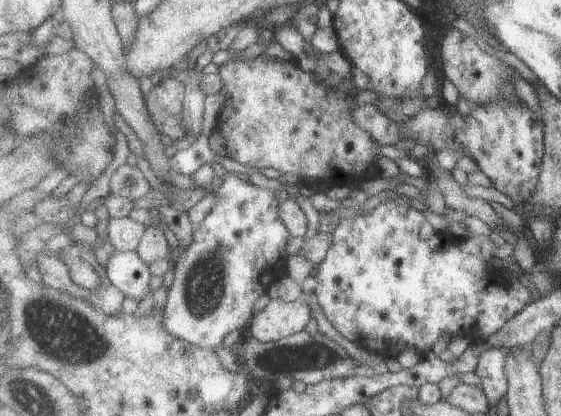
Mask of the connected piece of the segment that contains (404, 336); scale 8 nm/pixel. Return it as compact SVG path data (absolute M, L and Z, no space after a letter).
M388 201L379 204L370 212L360 212L352 216L352 218L342 219L342 224L338 226L338 230L334 233L334 246L330 248L330 254L318 266L315 276L319 284L316 289L320 305L323 307L325 316L333 323L333 326L342 333L345 337L361 344L370 352L382 356L383 359L388 360L392 357L398 356L405 348L412 348L416 353L426 358L432 351L435 344L440 344L440 340L444 340L444 336L448 336L448 332L452 336L460 336L462 332L468 332L470 328L474 328L474 332L480 336L481 339L488 339L494 336L496 332L500 332L512 318L516 318L528 305L532 303L532 293L528 290L528 286L520 280L514 281L510 286L502 286L496 288L494 286L494 278L492 272L488 270L488 262L494 258L494 254L498 252L498 244L492 240L492 236L476 235L469 239L459 239L453 233L437 233L435 237L429 240L422 240L420 232L422 232L422 224L426 220L424 212L417 210L405 204L396 204Z

